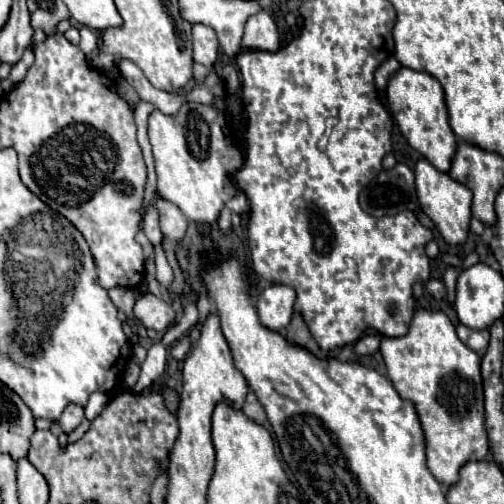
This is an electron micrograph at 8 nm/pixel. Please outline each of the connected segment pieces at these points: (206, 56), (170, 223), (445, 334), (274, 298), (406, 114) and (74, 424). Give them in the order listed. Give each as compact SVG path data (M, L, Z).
M193 25L193 59L205 67L213 67L219 55L217 35L211 27Z
M159 199L157 201L157 209L161 213L161 231L163 235L171 241L171 243L181 243L187 231L187 219L185 215L169 201Z
M425 309L415 311L407 335L381 339L381 355L397 393L417 407L427 441L429 471L443 487L451 487L467 461L481 461L489 451L479 355L459 341L455 325L443 311Z
M271 285L259 295L257 313L259 321L271 331L285 331L291 321L295 303L295 289L287 285Z
M401 67L395 77L389 81L387 99L391 105L391 115L409 141L409 145L419 151L433 167L439 171L449 171L449 159L453 159L453 151L457 151L457 137L453 135L447 121L447 107L443 87L429 73L413 71L409 67Z
M67 405L65 411L61 413L61 417L57 419L61 431L67 433L67 435L69 435L71 431L75 431L81 421L83 421L83 409L81 409L79 405Z

